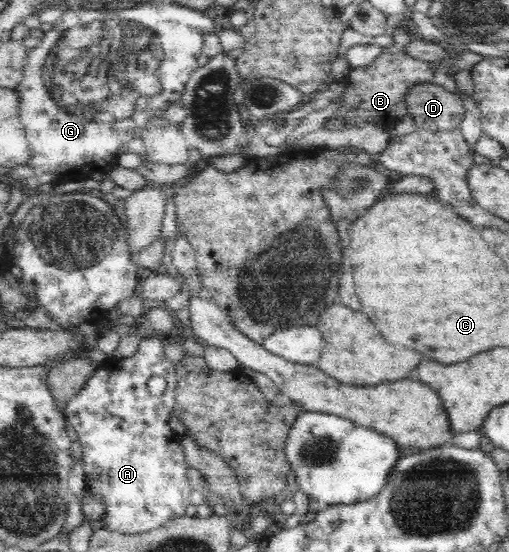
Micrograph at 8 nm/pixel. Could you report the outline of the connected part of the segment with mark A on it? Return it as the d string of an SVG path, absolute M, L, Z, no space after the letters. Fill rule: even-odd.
M160 335L145 337L133 356L121 359L110 357L98 366L95 374L87 378L83 388L67 401L63 410L67 424L71 424L79 434L78 442L83 447L86 492L103 496L104 526L113 532L141 534L161 528L169 520L184 516L187 507L192 504L192 489L187 479L189 467L182 440L169 425L171 412L175 408L176 376L176 364L165 356ZM153 376L161 376L167 381L165 392L160 395L153 395L147 389L147 382Z

